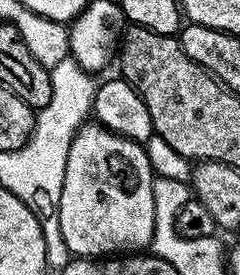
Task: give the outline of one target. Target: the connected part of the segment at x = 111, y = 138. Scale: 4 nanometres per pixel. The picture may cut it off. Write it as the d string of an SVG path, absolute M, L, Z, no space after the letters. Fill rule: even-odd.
M84 123L71 140L65 163L65 177L59 200L59 230L68 254L75 257L106 258L108 255L135 255L146 250L153 239L155 204L151 157L144 146L122 137L98 123Z

